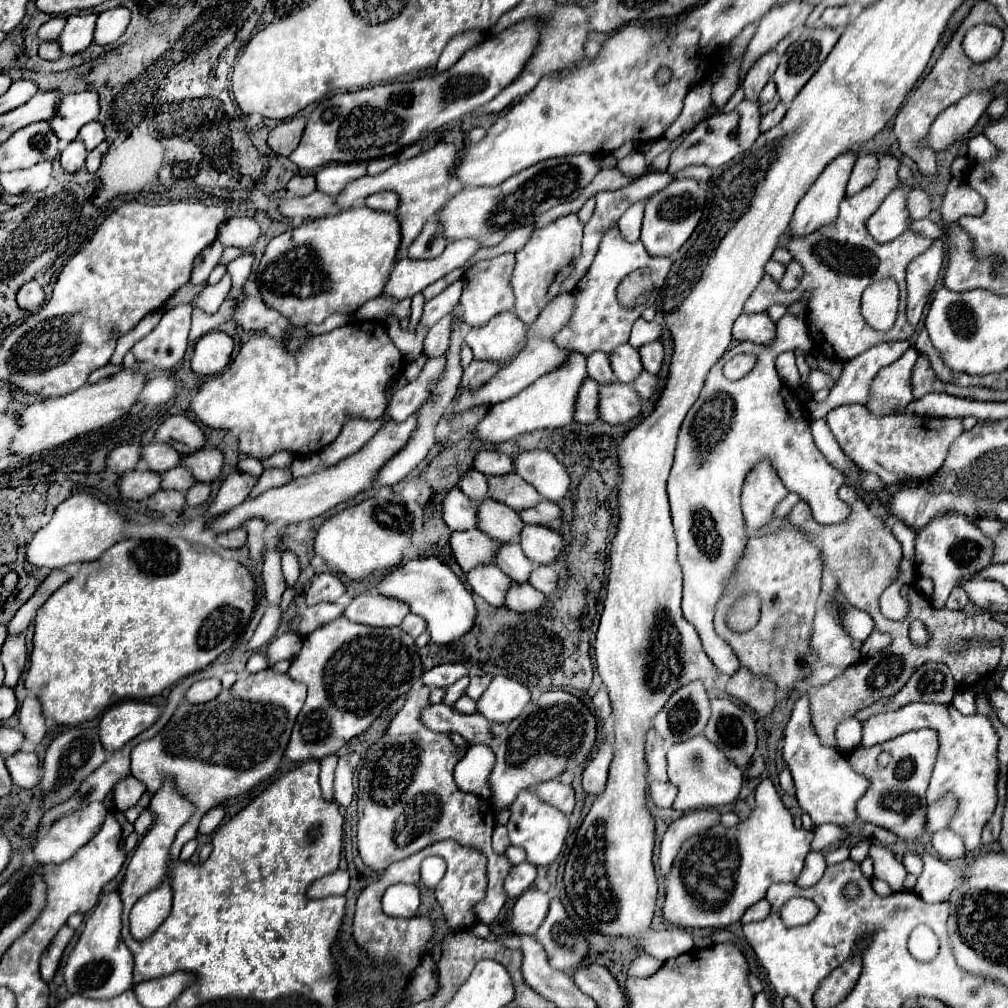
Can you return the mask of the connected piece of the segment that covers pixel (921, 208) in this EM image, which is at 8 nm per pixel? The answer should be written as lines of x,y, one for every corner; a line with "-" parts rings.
912,188
908,192
908,210
910,210
910,218
920,220
926,218
930,214
930,194
924,192
922,188

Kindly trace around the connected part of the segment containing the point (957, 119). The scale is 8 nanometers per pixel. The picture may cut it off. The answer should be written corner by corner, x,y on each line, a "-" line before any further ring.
974,92
964,96
956,104
948,106
942,114
938,114
930,128
930,146
936,152
948,150
960,136
964,136
978,122
978,118
986,112
990,102
992,92

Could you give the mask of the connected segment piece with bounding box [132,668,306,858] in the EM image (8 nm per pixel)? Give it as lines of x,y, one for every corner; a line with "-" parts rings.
268,668
234,682
230,690
222,690
218,698
206,704
182,702
174,712
174,716
170,718
170,722
152,740
140,742
132,750
132,776
138,778
150,794
156,794
156,790
166,782
166,778
172,778
176,780
176,790
194,806
192,818
176,834
176,840
172,844
172,858
178,858
180,848
196,836
204,812
230,798
246,794
248,790
268,780
278,770
284,758
284,750
290,742
290,732
294,728
296,716
304,706
304,700
306,686
290,680
286,674
278,674

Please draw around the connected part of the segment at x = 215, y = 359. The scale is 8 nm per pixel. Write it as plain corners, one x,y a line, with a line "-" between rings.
220,330
208,332
196,342
196,350
192,356
192,370
198,376
214,376
228,366
232,352
234,342
226,332

